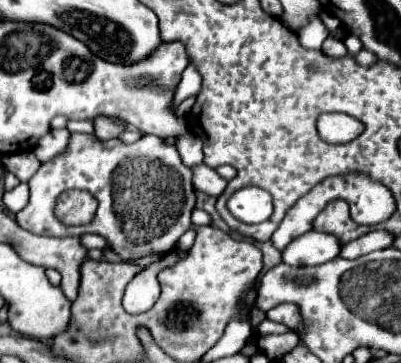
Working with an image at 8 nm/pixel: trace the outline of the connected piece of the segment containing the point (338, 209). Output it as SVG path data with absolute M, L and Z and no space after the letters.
M331 200L325 210L315 220L315 230L329 232L341 240L341 244L347 244L353 238L359 238L375 226L361 226L349 216L349 206L345 200Z

